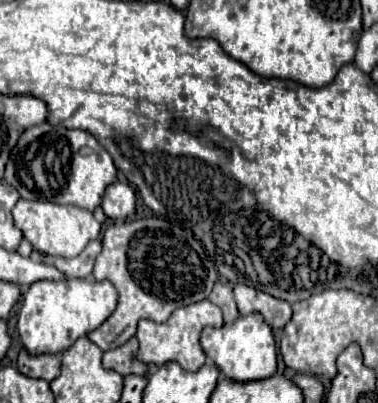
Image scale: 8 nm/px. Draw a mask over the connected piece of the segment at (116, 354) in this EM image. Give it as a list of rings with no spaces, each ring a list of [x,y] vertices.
[[[131,338],[123,346],[109,350],[103,354],[103,366],[109,370],[119,372],[121,376],[127,374],[147,374],[147,366],[135,358],[137,354],[137,340]]]

